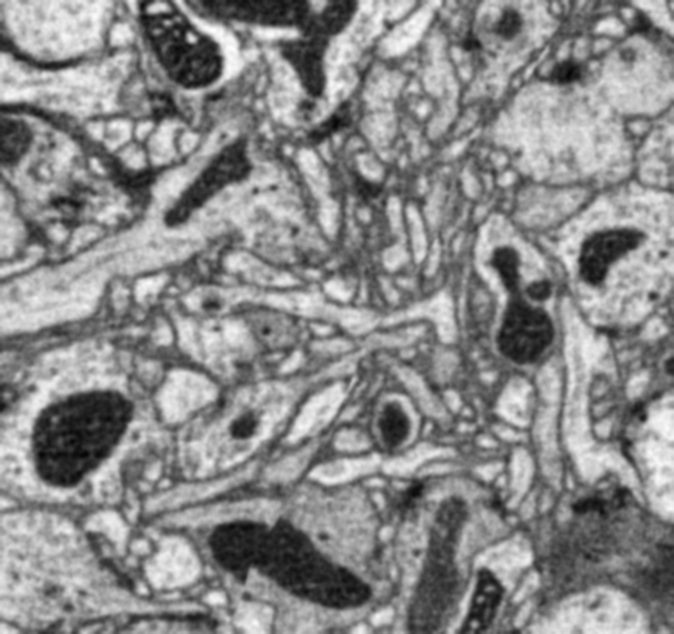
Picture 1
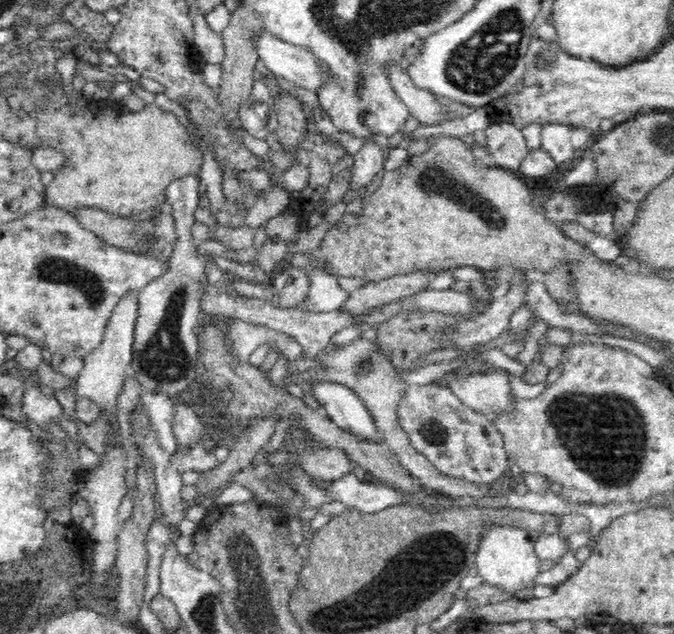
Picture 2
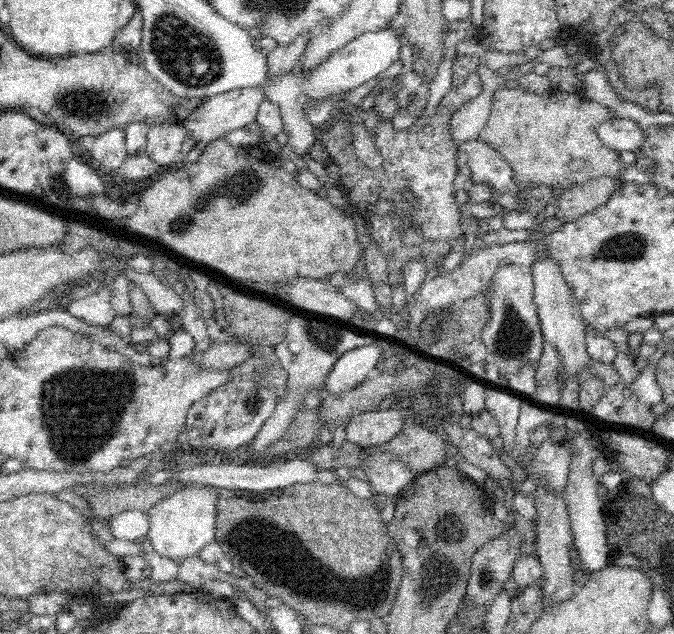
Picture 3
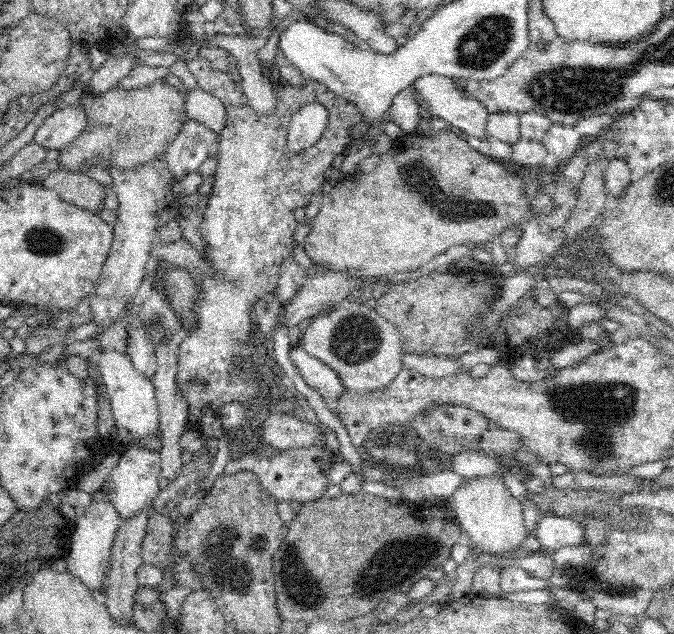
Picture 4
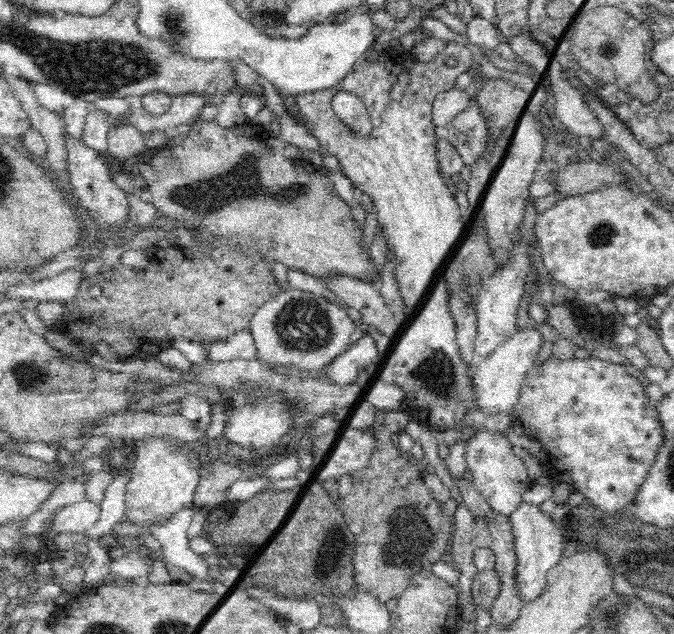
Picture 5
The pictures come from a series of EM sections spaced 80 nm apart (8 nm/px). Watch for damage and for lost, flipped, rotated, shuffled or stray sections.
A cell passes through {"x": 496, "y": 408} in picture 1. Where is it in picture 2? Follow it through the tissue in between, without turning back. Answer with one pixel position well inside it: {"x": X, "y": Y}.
{"x": 160, "y": 411}

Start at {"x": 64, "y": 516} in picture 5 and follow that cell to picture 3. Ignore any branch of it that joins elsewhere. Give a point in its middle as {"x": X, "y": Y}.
{"x": 133, "y": 526}

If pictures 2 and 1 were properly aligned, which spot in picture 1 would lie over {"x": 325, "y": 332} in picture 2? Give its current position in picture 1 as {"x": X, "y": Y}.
{"x": 350, "y": 321}

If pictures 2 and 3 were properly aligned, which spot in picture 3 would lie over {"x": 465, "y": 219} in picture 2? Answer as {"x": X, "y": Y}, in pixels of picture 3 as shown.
{"x": 207, "y": 221}

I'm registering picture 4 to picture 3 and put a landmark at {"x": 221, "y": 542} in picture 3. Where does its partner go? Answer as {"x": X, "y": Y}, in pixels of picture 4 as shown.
{"x": 455, "y": 549}

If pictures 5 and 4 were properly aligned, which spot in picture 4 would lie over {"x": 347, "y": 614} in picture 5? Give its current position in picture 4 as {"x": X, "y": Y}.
{"x": 278, "y": 631}

